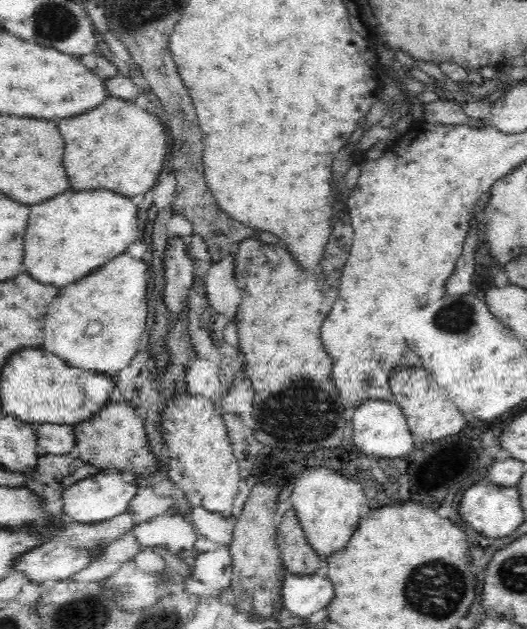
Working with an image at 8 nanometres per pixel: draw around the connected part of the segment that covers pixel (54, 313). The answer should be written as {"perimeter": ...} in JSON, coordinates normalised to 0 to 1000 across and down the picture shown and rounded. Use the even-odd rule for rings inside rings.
{"perimeter":[[[245,402],[207,415],[199,421],[171,434],[161,444],[150,444],[112,463],[101,482],[89,488],[85,501],[85,555],[112,571],[120,571],[131,583],[156,583],[195,596],[214,596],[247,579],[262,558],[264,542],[275,526],[285,490],[279,472],[279,428],[281,418],[271,413],[254,413]],[[173,514],[188,514],[192,523],[184,533],[165,533],[165,520]]]}

